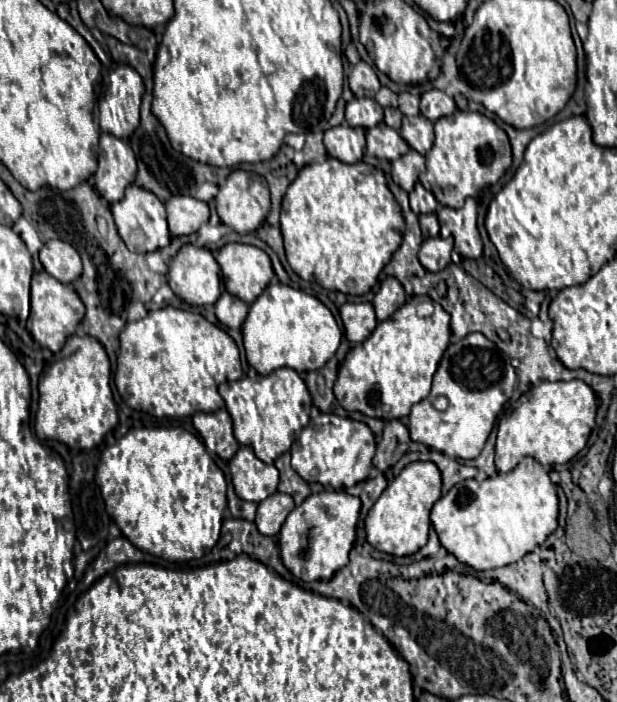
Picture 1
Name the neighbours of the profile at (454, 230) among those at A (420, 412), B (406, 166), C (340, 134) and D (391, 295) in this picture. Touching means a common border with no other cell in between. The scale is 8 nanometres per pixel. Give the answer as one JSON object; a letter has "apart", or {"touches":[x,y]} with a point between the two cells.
{"A":"apart","B":"apart","C":"apart","D":"apart"}

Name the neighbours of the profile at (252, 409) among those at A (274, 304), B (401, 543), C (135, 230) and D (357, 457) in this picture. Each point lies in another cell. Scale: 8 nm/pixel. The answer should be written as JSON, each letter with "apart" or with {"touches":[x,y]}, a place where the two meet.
{"A":{"touches":[283,367]},"B":"apart","C":"apart","D":{"touches":[299,432]}}

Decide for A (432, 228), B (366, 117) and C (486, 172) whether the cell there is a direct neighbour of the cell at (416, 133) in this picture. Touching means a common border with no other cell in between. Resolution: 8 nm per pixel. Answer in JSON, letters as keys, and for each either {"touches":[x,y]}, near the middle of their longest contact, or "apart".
{"A":"apart","B":"apart","C":{"touches":[433,140]}}

